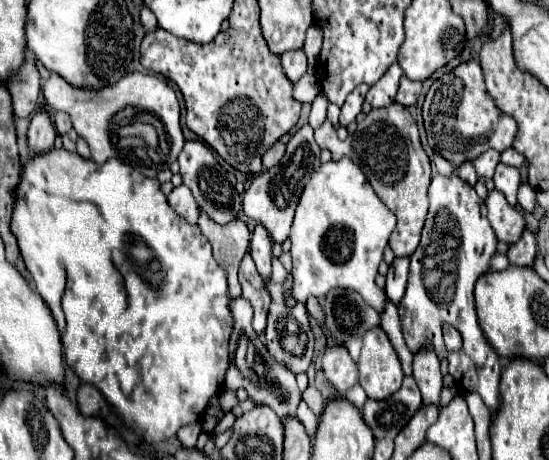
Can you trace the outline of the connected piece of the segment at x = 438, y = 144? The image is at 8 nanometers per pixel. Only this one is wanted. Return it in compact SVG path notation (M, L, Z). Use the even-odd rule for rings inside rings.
M470 60L460 66L466 68L454 68L450 74L444 74L430 86L422 106L424 124L428 124L426 134L428 140L432 140L432 150L454 166L474 160L488 148L504 152L506 148L512 148L512 142L518 134L516 122L510 116L502 114L494 100L486 94L480 64Z

